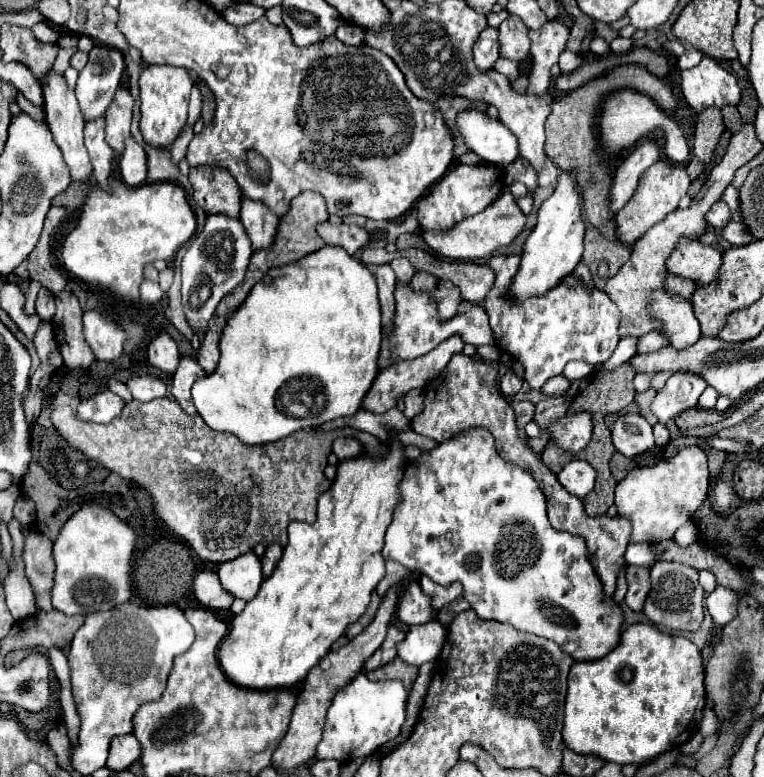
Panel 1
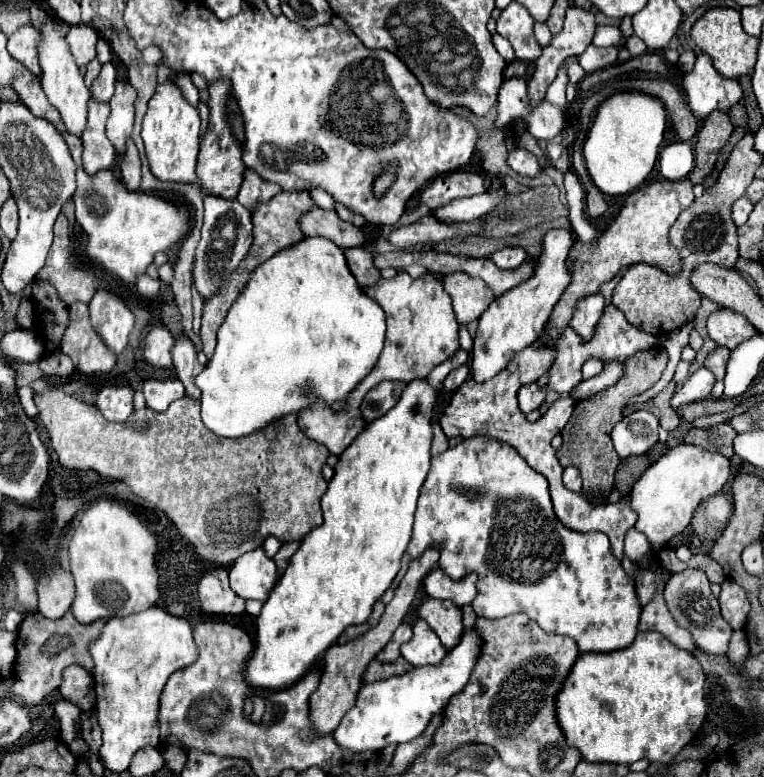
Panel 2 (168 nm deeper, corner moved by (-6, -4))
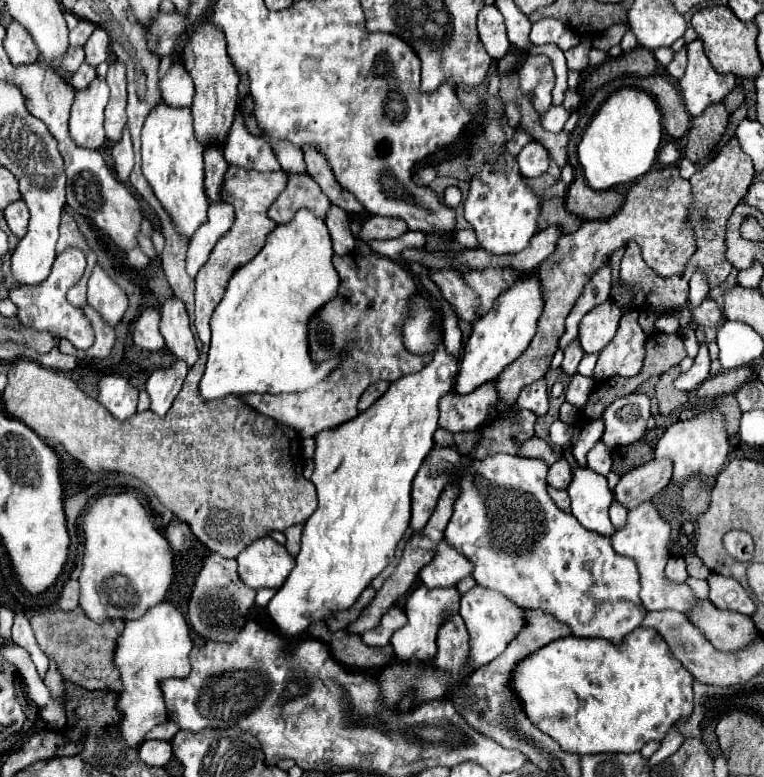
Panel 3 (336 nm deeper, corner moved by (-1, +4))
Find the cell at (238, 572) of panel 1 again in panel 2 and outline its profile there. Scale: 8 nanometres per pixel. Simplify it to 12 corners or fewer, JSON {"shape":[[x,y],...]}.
{"shape":[[264,549],[230,567],[230,587],[242,599],[266,601],[276,565]]}

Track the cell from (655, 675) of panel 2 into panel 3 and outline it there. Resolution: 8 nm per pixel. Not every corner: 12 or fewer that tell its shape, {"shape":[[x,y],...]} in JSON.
{"shape":[[645,627],[557,639],[509,685],[575,755],[635,753],[693,709]]}

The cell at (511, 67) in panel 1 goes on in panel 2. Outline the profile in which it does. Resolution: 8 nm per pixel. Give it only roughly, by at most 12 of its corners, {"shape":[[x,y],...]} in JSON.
{"shape":[[500,35],[492,37],[496,51],[506,63],[516,61],[514,49]]}

